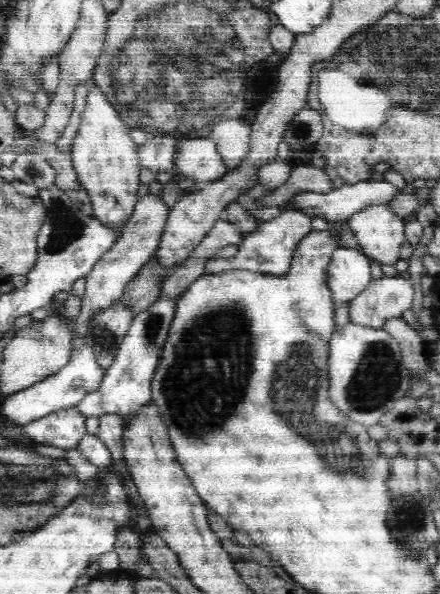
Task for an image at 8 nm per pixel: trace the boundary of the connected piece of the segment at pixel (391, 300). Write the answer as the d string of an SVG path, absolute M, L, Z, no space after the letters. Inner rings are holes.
M408 275L385 276L372 279L367 288L349 300L349 315L353 324L381 329L387 319L399 318L411 307L415 284Z

